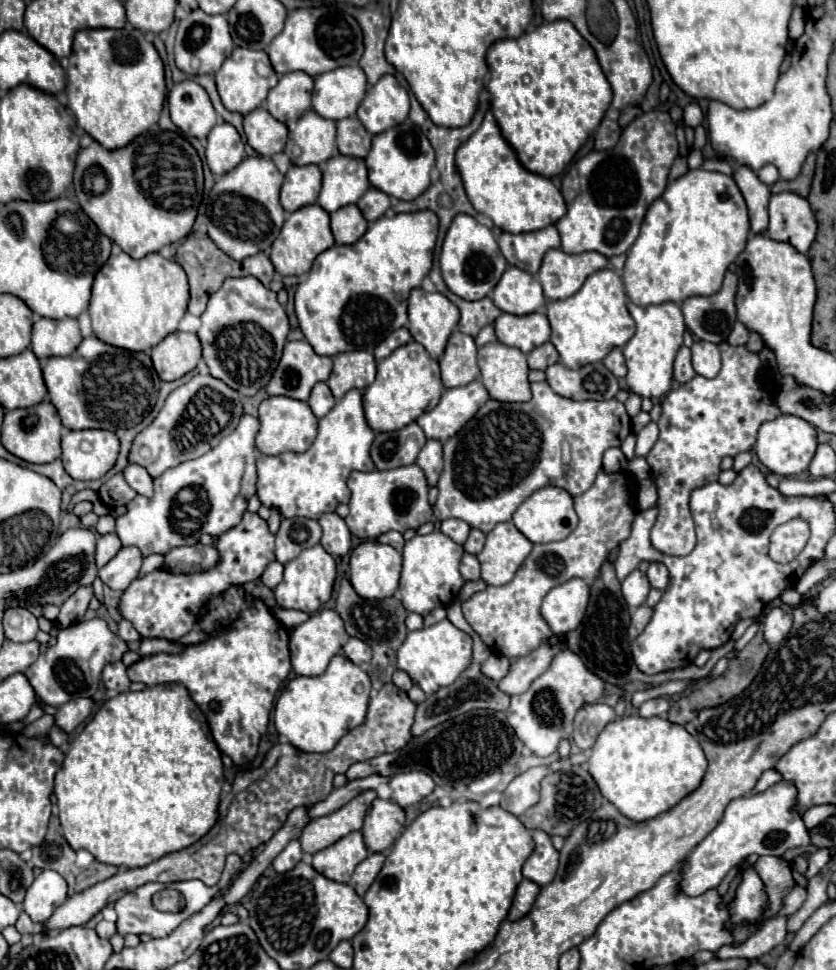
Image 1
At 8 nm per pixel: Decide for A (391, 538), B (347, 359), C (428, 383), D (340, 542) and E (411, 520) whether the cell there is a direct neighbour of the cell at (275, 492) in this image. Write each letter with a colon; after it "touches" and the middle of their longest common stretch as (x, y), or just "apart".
A: apart
B: touches (348, 391)
C: touches (364, 413)
D: touches (325, 513)
E: touches (347, 480)

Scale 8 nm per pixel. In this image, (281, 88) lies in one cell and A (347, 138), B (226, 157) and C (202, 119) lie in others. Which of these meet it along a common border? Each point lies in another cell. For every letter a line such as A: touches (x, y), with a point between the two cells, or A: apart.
A: apart
B: apart
C: apart

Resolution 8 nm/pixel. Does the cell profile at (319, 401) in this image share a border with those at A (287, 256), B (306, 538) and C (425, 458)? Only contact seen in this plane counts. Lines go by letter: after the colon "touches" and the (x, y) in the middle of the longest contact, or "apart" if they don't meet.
A: apart
B: apart
C: apart

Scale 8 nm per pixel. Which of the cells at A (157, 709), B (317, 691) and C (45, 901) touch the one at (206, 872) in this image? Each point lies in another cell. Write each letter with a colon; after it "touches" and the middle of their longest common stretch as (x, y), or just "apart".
A: touches (165, 854)
B: touches (338, 741)
C: touches (61, 904)

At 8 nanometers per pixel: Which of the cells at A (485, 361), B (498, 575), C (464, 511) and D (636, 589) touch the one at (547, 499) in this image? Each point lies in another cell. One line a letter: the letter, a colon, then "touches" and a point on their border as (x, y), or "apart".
A: apart
B: touches (521, 532)
C: touches (538, 489)
D: apart

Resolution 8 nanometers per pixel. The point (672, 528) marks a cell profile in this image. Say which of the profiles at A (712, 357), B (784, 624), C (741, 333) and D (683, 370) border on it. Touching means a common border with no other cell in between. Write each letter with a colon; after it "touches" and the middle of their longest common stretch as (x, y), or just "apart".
A: touches (718, 371)
B: apart
C: touches (734, 345)
D: touches (689, 380)

